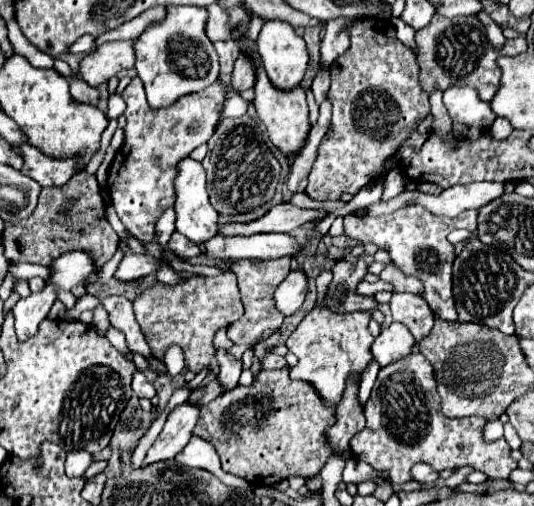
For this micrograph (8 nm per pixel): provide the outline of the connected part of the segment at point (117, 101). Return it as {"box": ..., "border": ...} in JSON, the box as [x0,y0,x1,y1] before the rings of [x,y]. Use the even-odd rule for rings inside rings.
{"box":[107,94,125,120],"border":[[[113,94],[113,96],[109,98],[109,112],[107,112],[107,118],[109,118],[109,120],[115,120],[119,114],[123,114],[123,110],[125,110],[123,98],[121,98],[119,94]]]}

